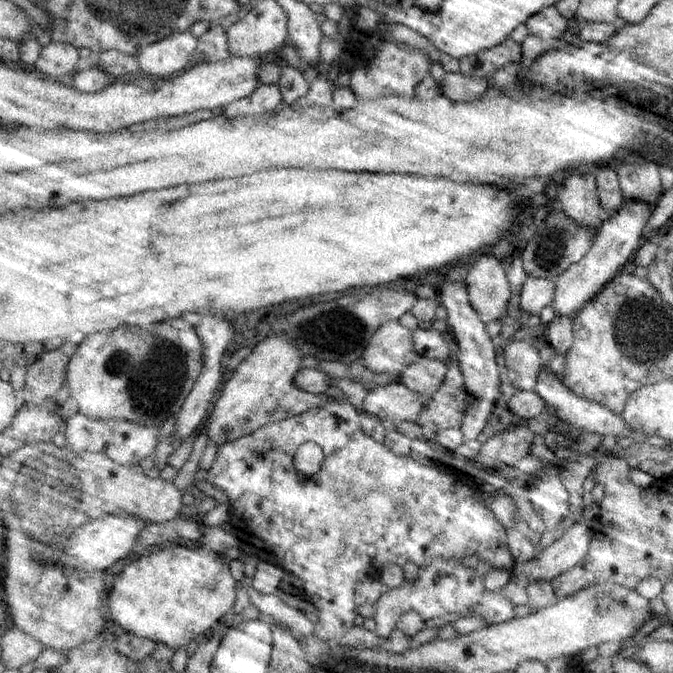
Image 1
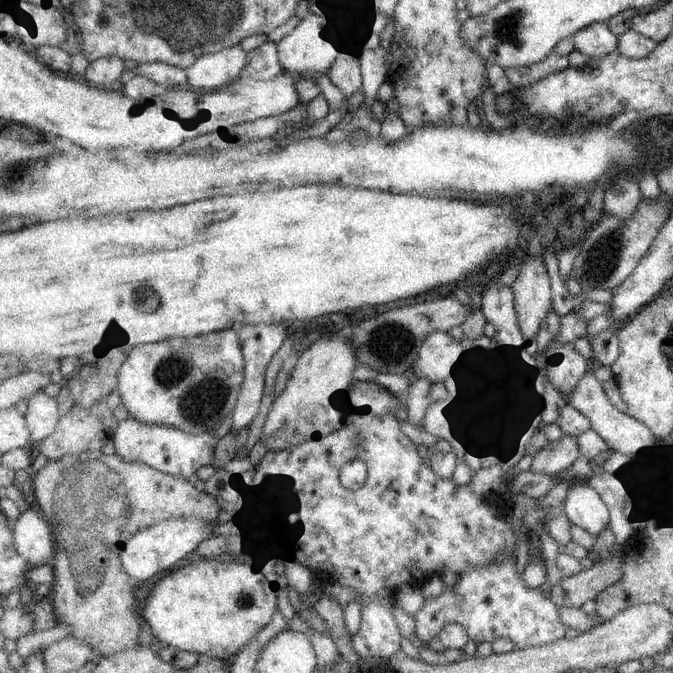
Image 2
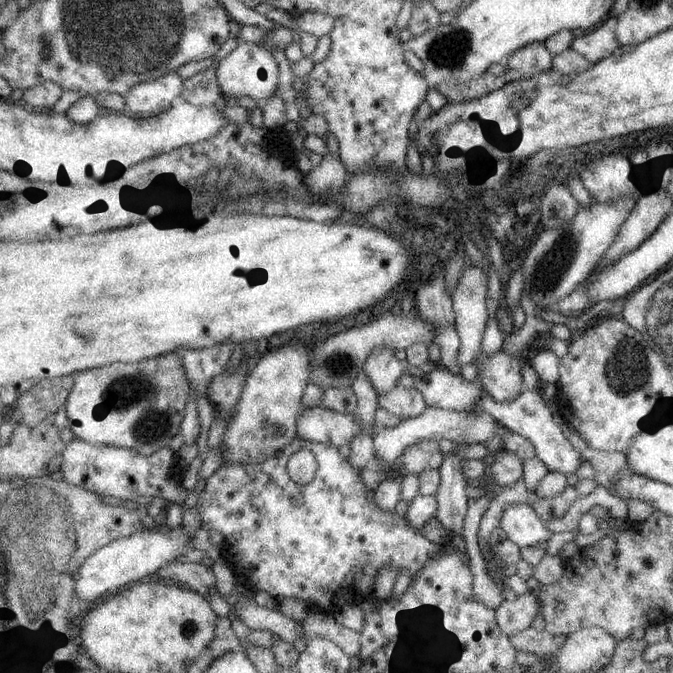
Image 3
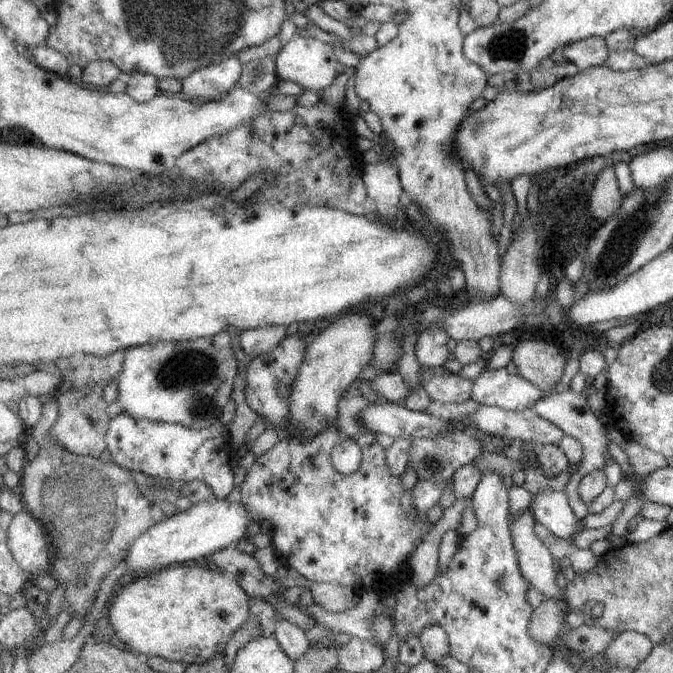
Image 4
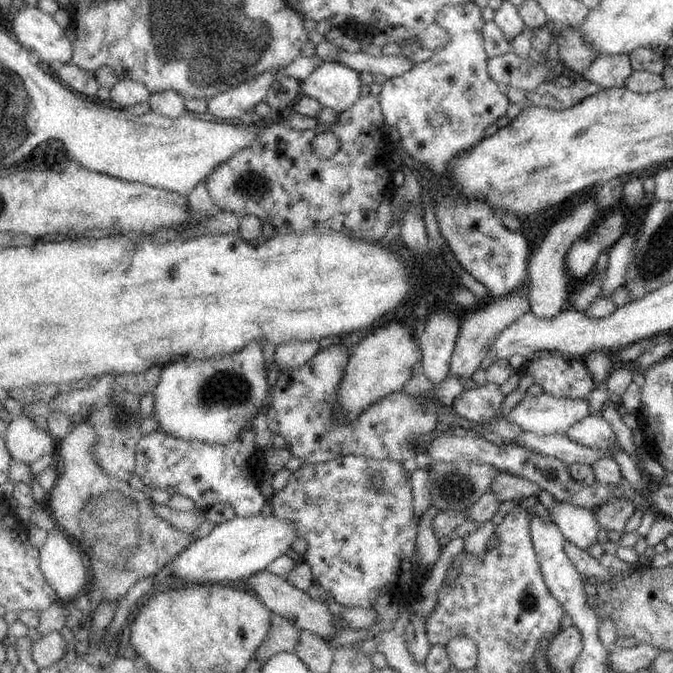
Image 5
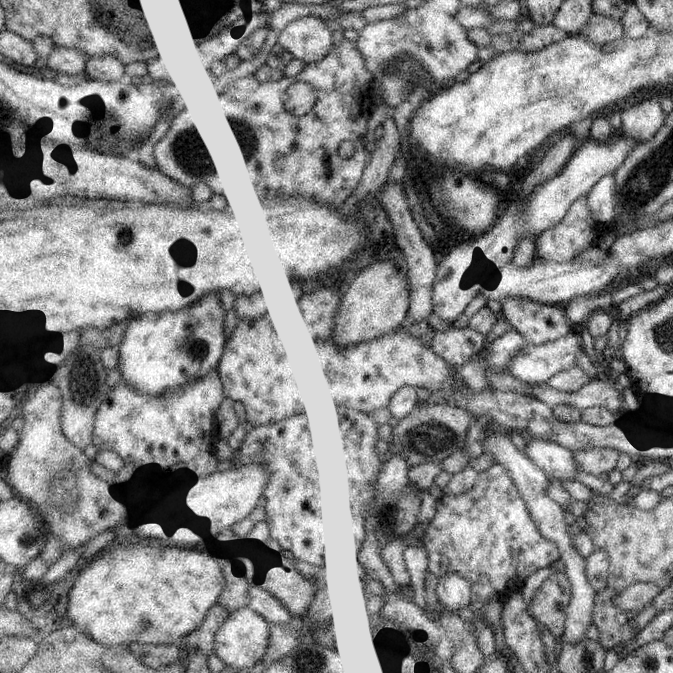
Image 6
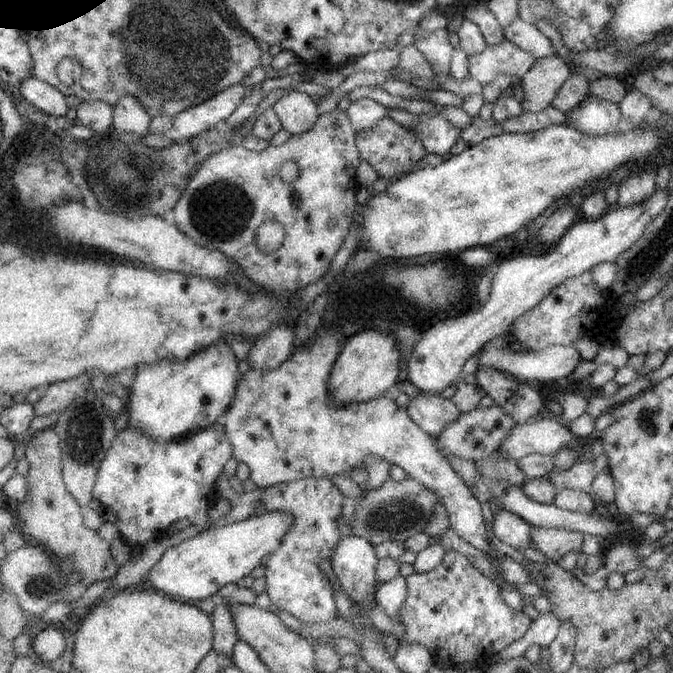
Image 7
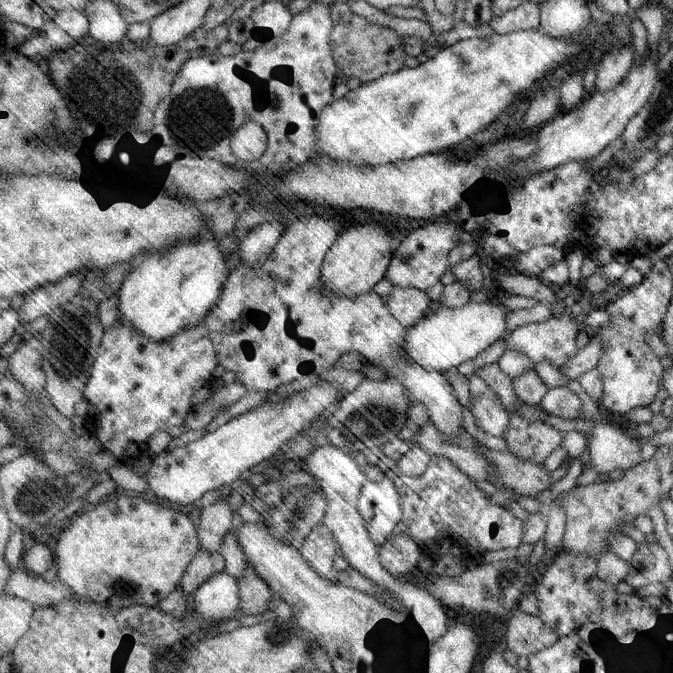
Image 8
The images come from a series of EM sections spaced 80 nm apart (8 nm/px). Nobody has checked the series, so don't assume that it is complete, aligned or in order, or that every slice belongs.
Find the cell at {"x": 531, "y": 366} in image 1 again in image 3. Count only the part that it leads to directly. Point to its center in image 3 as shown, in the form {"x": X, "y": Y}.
{"x": 501, "y": 375}

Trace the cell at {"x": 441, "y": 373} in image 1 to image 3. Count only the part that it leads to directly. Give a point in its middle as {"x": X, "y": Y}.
{"x": 408, "y": 404}

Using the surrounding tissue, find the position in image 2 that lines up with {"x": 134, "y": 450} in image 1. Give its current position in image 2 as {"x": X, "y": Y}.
{"x": 177, "y": 463}

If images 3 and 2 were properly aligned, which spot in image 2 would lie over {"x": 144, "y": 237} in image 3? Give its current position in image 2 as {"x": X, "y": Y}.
{"x": 205, "y": 211}

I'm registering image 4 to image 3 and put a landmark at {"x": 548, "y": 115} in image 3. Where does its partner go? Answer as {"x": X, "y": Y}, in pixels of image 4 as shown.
{"x": 603, "y": 114}

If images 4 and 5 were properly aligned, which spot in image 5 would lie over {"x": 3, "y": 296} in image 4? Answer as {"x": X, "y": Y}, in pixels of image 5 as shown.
{"x": 29, "y": 317}

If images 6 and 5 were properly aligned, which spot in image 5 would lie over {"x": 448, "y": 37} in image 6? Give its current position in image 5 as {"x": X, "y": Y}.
{"x": 474, "y": 90}

